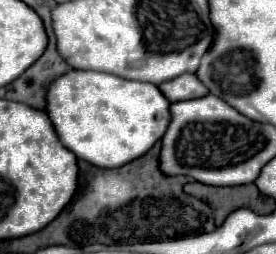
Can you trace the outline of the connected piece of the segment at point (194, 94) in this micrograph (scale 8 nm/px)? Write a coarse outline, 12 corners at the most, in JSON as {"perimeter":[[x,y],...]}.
{"perimeter":[[196,74],[162,84],[170,102],[202,98],[210,90]]}

